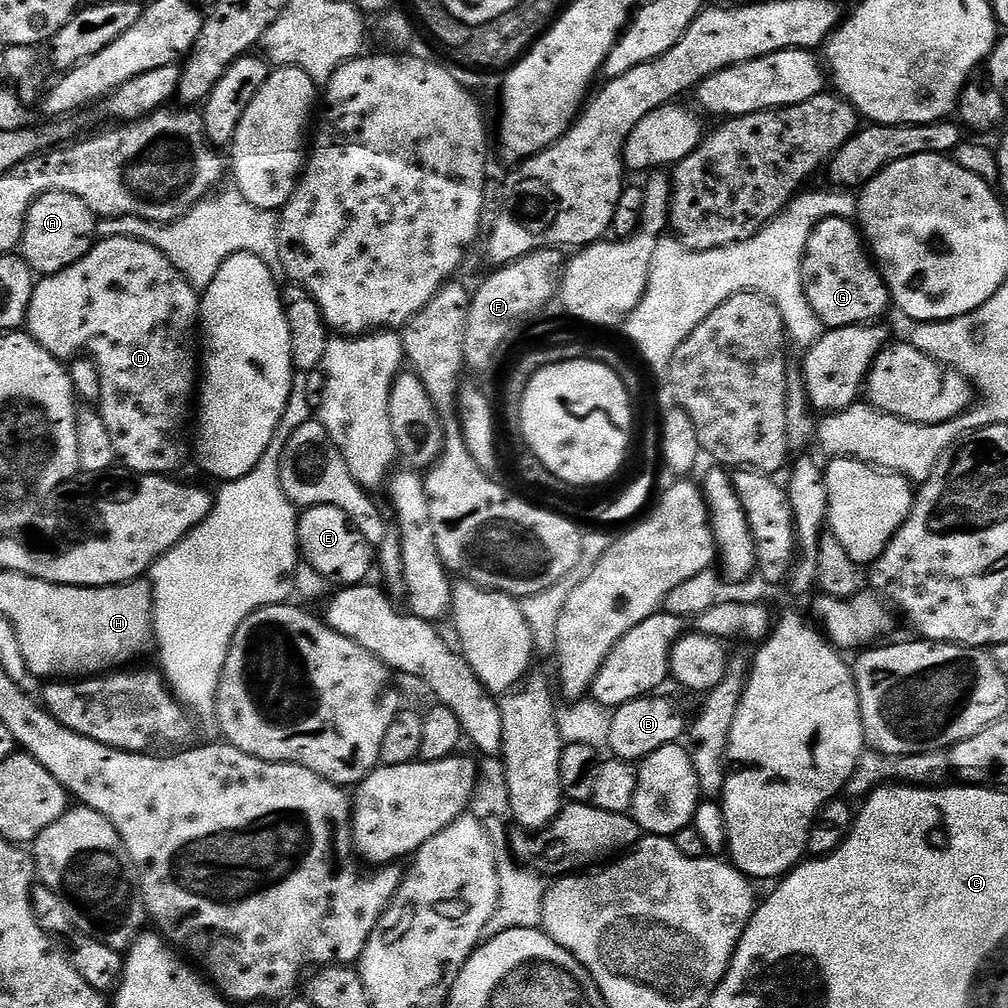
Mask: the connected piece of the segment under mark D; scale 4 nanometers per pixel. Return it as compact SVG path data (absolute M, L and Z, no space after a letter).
M103 238L93 243L91 250L78 262L66 266L53 276L46 276L35 281L30 298L30 310L26 321L26 331L32 339L38 342L61 362L71 362L80 357L88 357L95 360L100 377L102 378L102 398L98 405L98 411L106 422L106 430L110 430L110 438L114 441L119 463L125 464L135 474L146 476L166 476L176 474L176 471L190 460L190 420L188 415L194 412L194 393L198 388L198 321L200 318L200 296L196 289L190 286L190 282L179 270L168 261L165 256L154 246L146 242L138 242L134 238Z

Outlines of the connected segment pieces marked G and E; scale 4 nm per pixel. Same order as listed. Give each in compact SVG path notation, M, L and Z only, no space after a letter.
M826 218L826 222L818 222L814 234L810 234L810 242L806 242L802 286L806 302L814 306L814 314L822 318L825 329L871 324L879 321L880 315L890 308L886 282L852 220Z
M314 506L299 513L296 526L303 563L314 566L333 585L363 584L374 572L374 548L338 506Z

